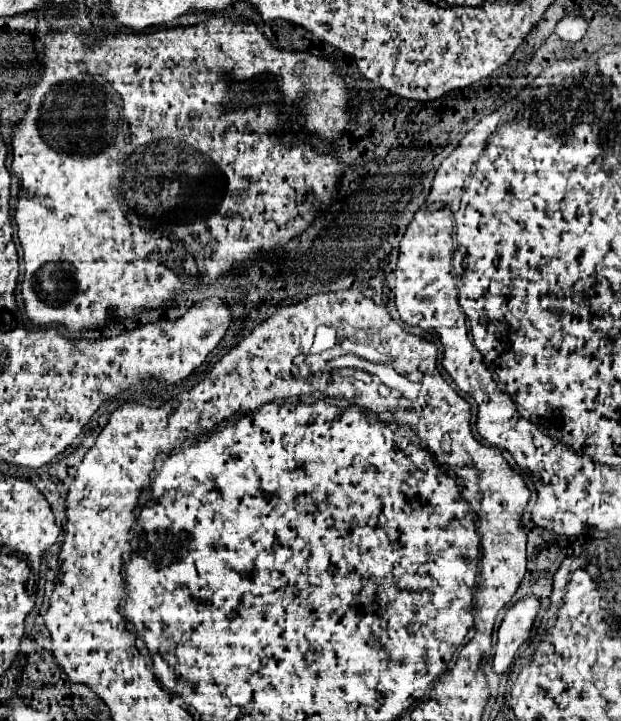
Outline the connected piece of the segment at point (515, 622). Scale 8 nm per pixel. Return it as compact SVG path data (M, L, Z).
M525 597L517 601L511 607L511 611L507 611L499 627L499 641L497 641L495 657L493 657L493 671L497 675L503 675L509 669L519 647L531 637L537 609L539 609L539 599Z

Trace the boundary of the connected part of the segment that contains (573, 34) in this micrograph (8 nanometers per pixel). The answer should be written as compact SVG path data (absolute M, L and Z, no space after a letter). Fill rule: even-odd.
M567 15L567 17L563 17L563 19L557 23L557 27L555 27L555 33L557 33L563 41L567 41L567 43L579 41L579 39L585 35L585 31L587 31L587 23L585 23L585 19L579 17L579 15Z

